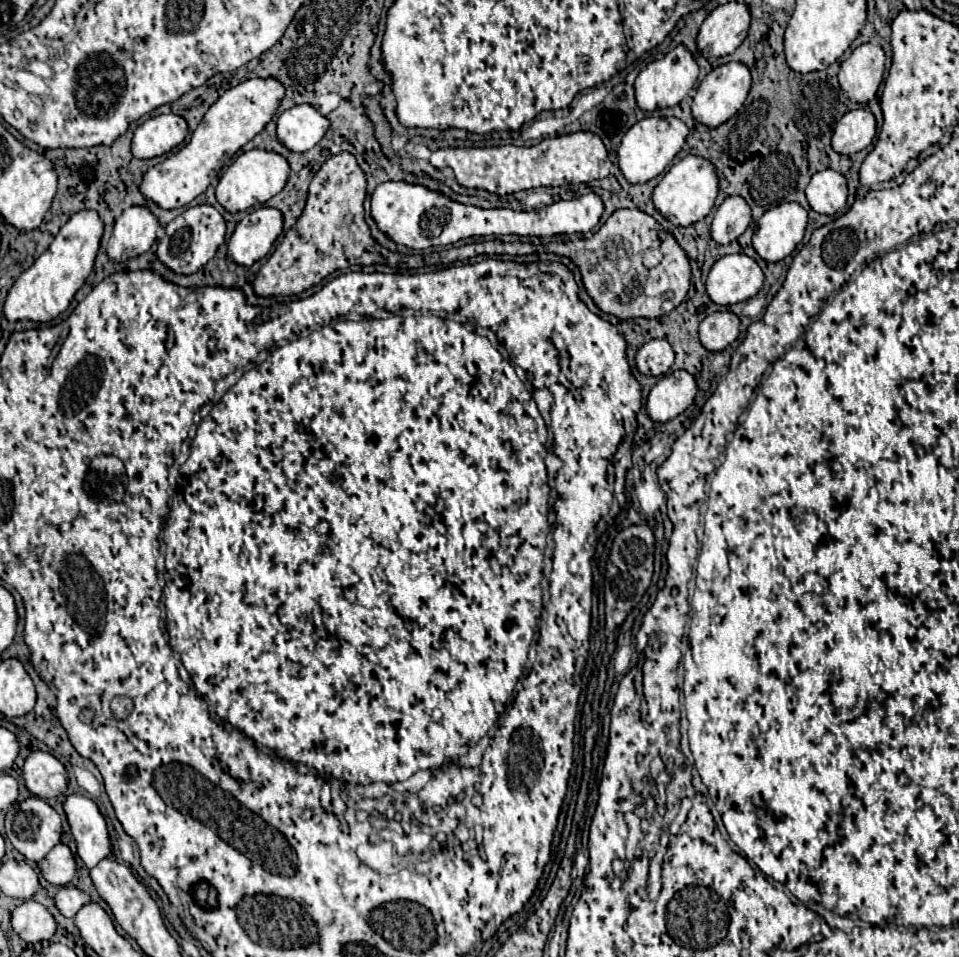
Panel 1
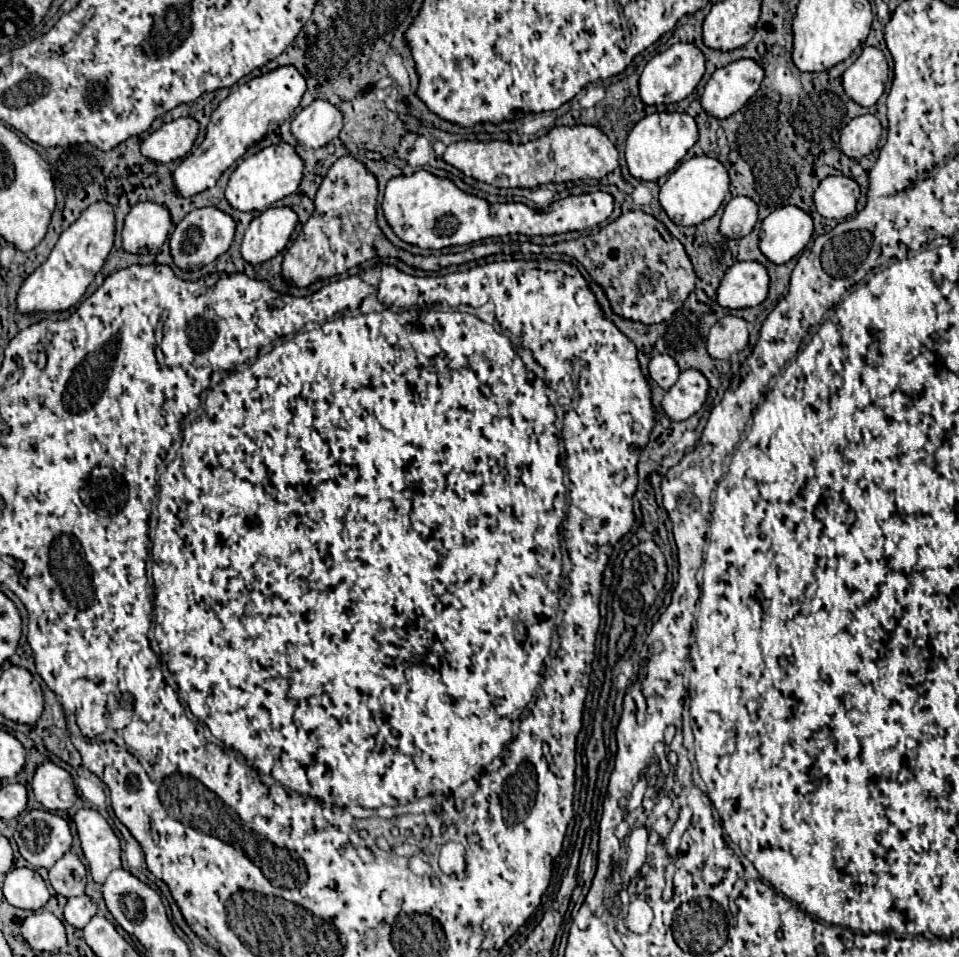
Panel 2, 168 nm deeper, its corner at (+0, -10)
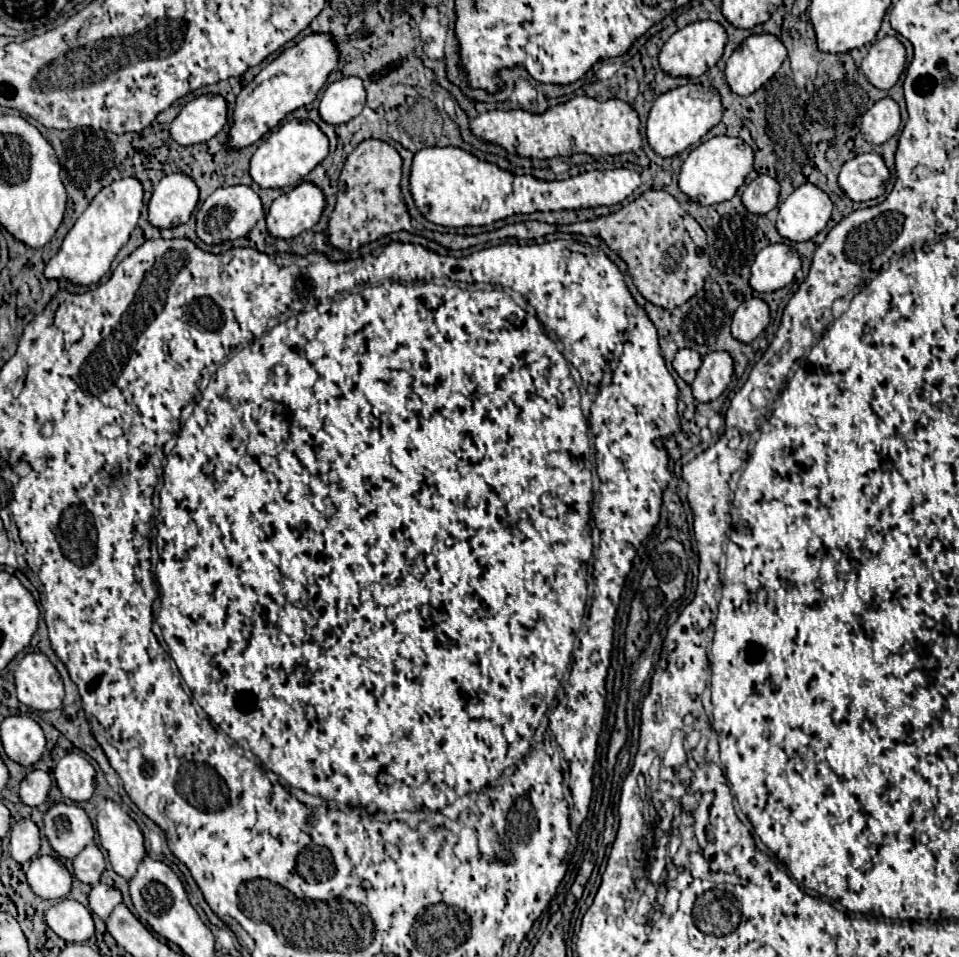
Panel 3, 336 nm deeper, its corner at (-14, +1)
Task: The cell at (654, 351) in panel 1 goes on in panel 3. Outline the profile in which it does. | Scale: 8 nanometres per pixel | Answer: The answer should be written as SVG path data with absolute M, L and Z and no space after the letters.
M680 349L672 361L676 373L686 381L686 383L692 383L694 377L696 377L696 371L700 369L702 365L702 357L692 351L692 349Z

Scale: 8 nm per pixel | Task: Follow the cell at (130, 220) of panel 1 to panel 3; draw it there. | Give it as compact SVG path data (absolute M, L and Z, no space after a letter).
M184 173L166 175L154 187L152 199L148 203L150 223L160 229L186 223L198 205L198 195L200 191L196 189L192 177Z

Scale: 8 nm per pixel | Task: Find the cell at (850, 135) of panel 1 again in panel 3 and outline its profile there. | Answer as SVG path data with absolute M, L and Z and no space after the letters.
M894 99L876 101L862 117L862 133L868 143L886 143L900 127L900 107Z

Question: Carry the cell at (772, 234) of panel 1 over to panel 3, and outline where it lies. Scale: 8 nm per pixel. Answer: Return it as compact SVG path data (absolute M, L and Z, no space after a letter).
M800 185L778 207L778 231L782 237L798 243L816 237L832 215L832 201L816 185Z

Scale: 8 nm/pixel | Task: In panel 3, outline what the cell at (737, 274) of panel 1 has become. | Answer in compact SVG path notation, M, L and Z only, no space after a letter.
M774 243L764 247L752 265L750 285L760 293L770 293L786 287L796 271L802 267L800 255L786 243Z

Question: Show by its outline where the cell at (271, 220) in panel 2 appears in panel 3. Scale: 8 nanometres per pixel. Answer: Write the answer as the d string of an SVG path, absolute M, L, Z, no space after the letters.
M302 181L286 195L280 195L266 215L268 231L280 239L292 239L312 229L324 211L324 193L318 185Z

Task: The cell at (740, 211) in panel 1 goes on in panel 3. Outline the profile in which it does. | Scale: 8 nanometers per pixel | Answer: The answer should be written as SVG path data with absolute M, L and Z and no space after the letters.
M758 175L742 193L742 203L750 213L766 215L778 205L780 197L780 185L774 177Z

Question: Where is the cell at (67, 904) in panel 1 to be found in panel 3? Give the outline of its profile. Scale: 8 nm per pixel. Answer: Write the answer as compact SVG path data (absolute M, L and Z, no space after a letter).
M98 883L92 887L88 901L90 901L90 911L96 913L98 917L106 919L112 913L112 909L122 903L122 893L114 887Z

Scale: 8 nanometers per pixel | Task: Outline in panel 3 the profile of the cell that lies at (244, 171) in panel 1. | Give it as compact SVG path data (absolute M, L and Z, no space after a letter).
M292 119L272 131L256 149L250 161L250 175L260 187L286 187L298 185L324 157L328 155L328 137L310 119Z

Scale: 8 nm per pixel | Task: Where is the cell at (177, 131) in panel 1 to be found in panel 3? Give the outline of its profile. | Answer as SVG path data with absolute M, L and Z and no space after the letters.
M200 95L184 105L170 125L170 135L180 145L212 139L228 123L228 103L222 95Z

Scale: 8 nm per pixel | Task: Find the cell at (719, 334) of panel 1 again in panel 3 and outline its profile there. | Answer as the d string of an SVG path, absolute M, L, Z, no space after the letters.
M748 299L744 301L732 319L732 335L742 341L754 341L770 323L770 309L762 299Z

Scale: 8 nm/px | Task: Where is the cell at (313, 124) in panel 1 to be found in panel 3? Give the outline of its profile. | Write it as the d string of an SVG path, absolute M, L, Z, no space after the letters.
M342 77L330 83L320 101L320 117L326 123L346 123L354 119L366 103L366 91L360 77Z

